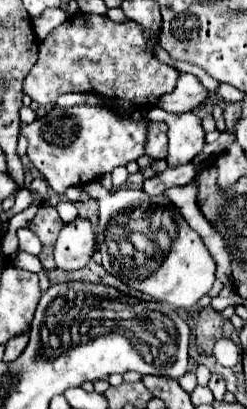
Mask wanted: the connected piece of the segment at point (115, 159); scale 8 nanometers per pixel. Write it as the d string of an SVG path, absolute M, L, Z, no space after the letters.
M73 105L73 107L55 107L51 109L45 117L35 119L31 125L23 127L25 137L29 139L27 147L27 157L31 163L43 173L47 179L49 187L57 193L65 193L67 187L81 187L91 181L101 179L105 173L111 173L119 165L127 165L129 161L137 161L141 155L145 155L145 145L147 145L147 129L149 129L149 119L139 117L133 119L127 113L117 113L109 107L99 107L99 105Z

